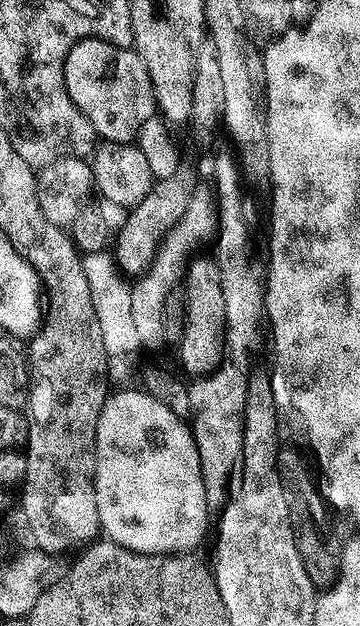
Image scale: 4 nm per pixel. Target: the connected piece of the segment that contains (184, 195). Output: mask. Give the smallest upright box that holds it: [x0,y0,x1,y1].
[113,151,200,276]

